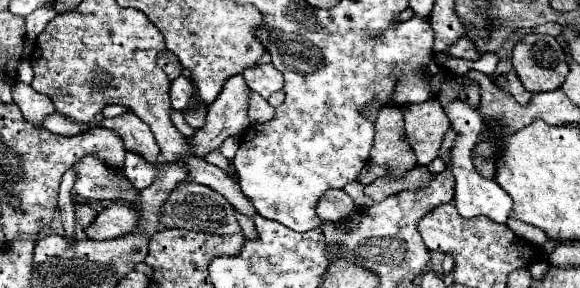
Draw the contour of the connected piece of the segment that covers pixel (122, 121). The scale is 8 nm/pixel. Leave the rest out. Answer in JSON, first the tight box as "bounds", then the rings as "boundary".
{"bounds":[96,112,160,164],"boundary":[[[126,112],[116,118],[104,118],[102,124],[96,124],[96,126],[114,130],[122,138],[126,152],[136,152],[150,164],[158,162],[160,150],[156,146],[156,140],[152,138],[152,132],[148,130],[148,126],[136,114]]]}

